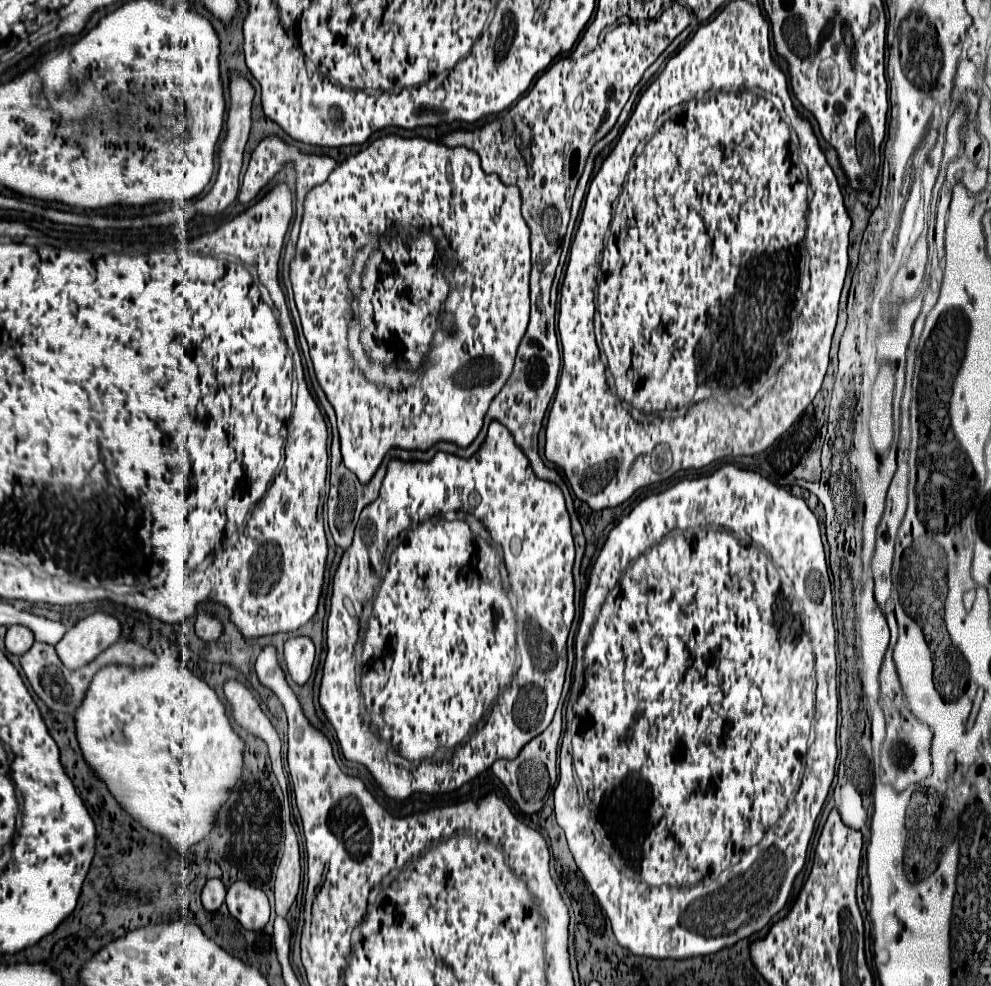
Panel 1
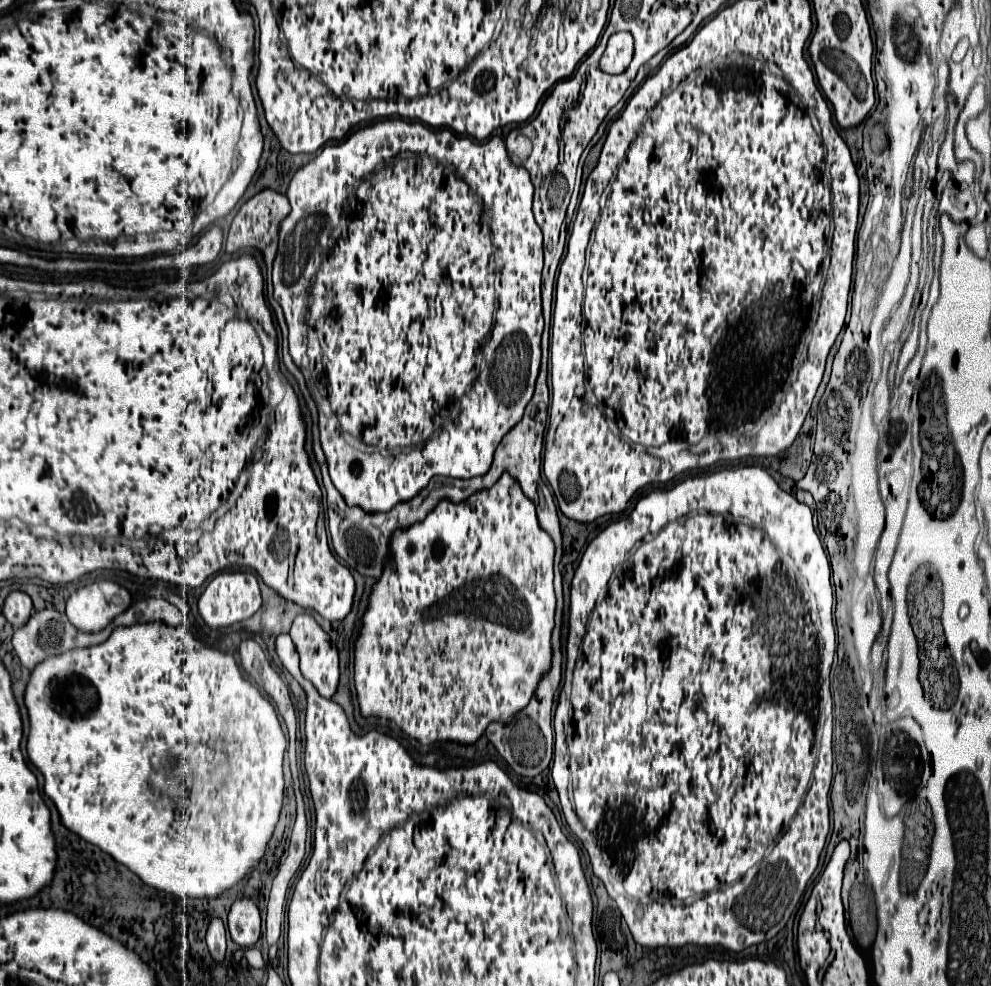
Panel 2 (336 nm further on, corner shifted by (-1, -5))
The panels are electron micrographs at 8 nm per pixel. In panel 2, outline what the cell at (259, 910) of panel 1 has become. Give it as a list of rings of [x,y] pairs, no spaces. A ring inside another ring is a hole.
[[[238,899],[228,913],[228,931],[236,945],[254,947],[260,939],[260,911],[254,901]]]

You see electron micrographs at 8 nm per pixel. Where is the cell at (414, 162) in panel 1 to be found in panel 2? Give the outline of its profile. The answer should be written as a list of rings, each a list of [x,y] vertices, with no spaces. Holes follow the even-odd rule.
[[[402,118],[377,121],[374,125],[368,125],[350,133],[346,141],[338,145],[326,145],[310,163],[302,165],[290,179],[286,197],[290,201],[292,211],[288,213],[284,221],[280,221],[280,229],[278,229],[280,241],[278,241],[278,253],[274,259],[274,269],[272,269],[274,299],[284,309],[284,319],[290,333],[288,349],[290,349],[292,361],[298,365],[305,379],[316,377],[320,391],[324,393],[324,397],[328,397],[328,401],[332,401],[332,411],[336,415],[330,413],[330,405],[318,405],[318,409],[328,409],[328,413],[320,413],[320,419],[318,419],[320,443],[326,455],[330,479],[348,505],[352,507],[356,505],[364,509],[366,513],[386,513],[396,503],[404,503],[416,497],[416,493],[420,493],[420,489],[424,489],[434,475],[458,477],[458,479],[484,475],[488,473],[492,465],[496,445],[502,441],[502,437],[508,431],[512,431],[514,425],[520,423],[524,409],[534,395],[534,385],[540,373],[540,359],[542,359],[540,337],[544,327],[542,299],[540,299],[542,261],[544,261],[542,233],[534,221],[532,195],[534,195],[534,185],[530,181],[530,173],[524,167],[512,163],[506,151],[506,145],[498,135],[492,135],[488,141],[476,143],[468,136],[454,135],[450,129],[430,129],[418,121],[406,121]],[[356,185],[358,189],[354,189]],[[330,245],[332,245],[332,255],[326,253]],[[452,245],[458,245],[454,253],[456,255],[454,261],[452,261]],[[324,253],[328,255],[324,263],[326,267],[322,267],[320,263],[324,261]],[[498,259],[502,259],[502,271],[500,271],[500,289],[496,293],[494,279],[496,279]],[[330,261],[332,261],[332,267],[330,267]],[[450,265],[452,269],[446,269]],[[456,269],[472,269],[472,277],[456,277]],[[458,301],[460,305],[456,305]],[[306,309],[308,309],[308,315],[306,315]],[[306,325],[308,325],[308,333],[306,333]],[[306,335],[308,335],[308,351],[306,351]],[[308,357],[312,357],[312,367]],[[310,369],[312,369],[312,377]],[[336,417],[340,421],[340,429],[338,429]],[[340,431],[352,437],[360,437],[360,441],[364,441],[366,445],[376,445],[382,451],[396,449],[396,447],[400,449],[408,447],[410,451],[408,453],[400,451],[396,455],[386,455],[386,457],[382,453],[364,453],[348,445]]]

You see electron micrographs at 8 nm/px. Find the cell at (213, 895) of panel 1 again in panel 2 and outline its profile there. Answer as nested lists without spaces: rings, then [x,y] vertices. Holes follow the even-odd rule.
[[[212,919],[208,933],[206,933],[206,943],[208,943],[212,959],[216,963],[222,963],[224,955],[226,955],[226,929],[220,919]]]

